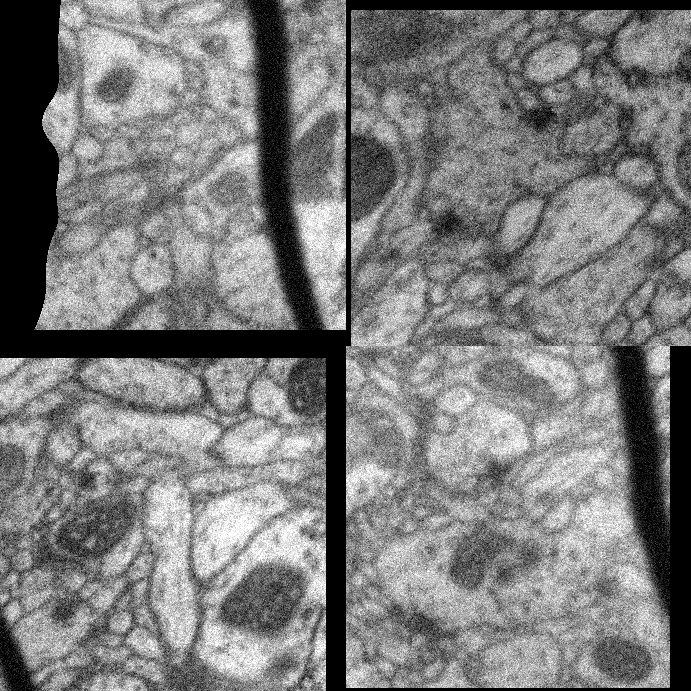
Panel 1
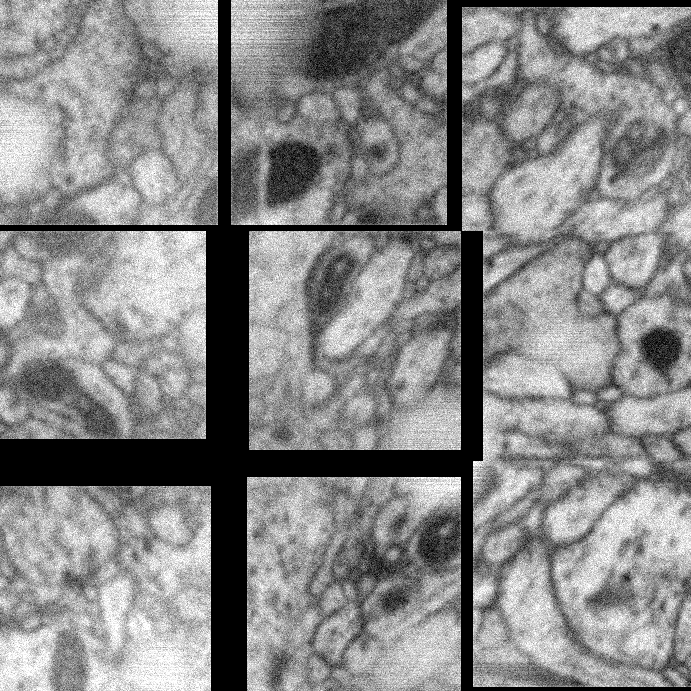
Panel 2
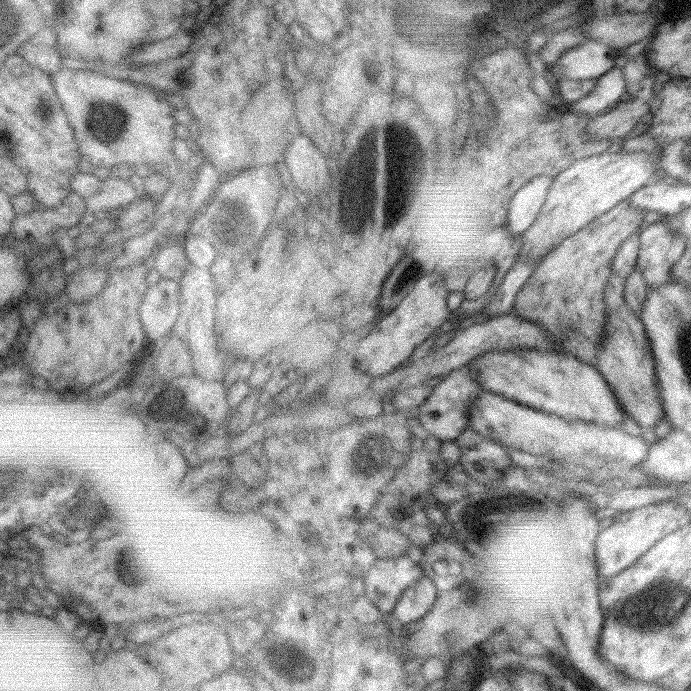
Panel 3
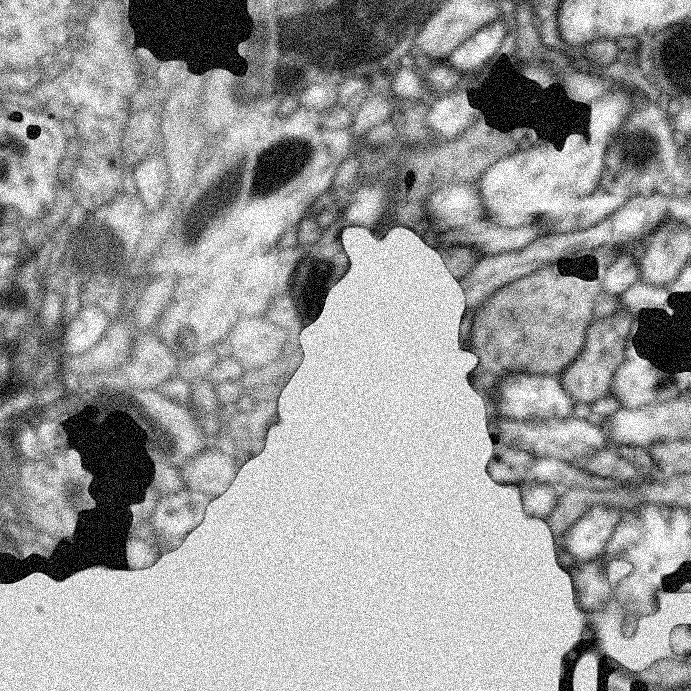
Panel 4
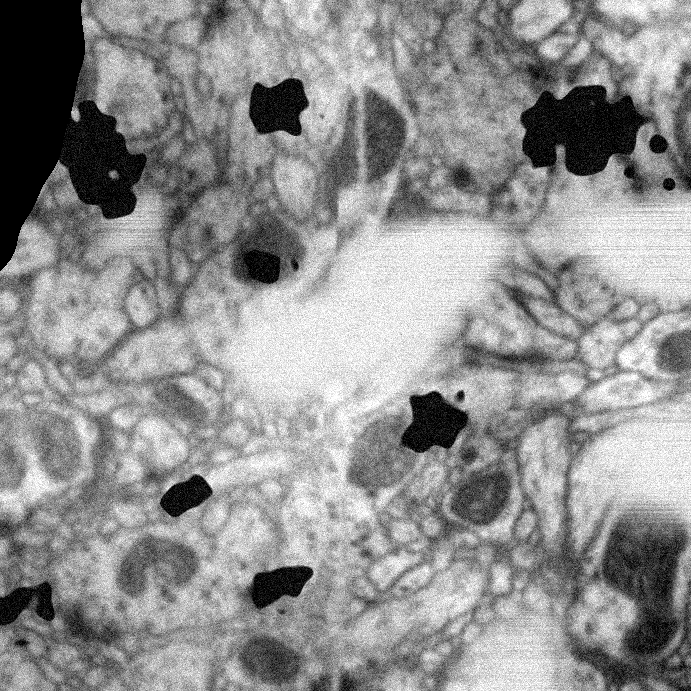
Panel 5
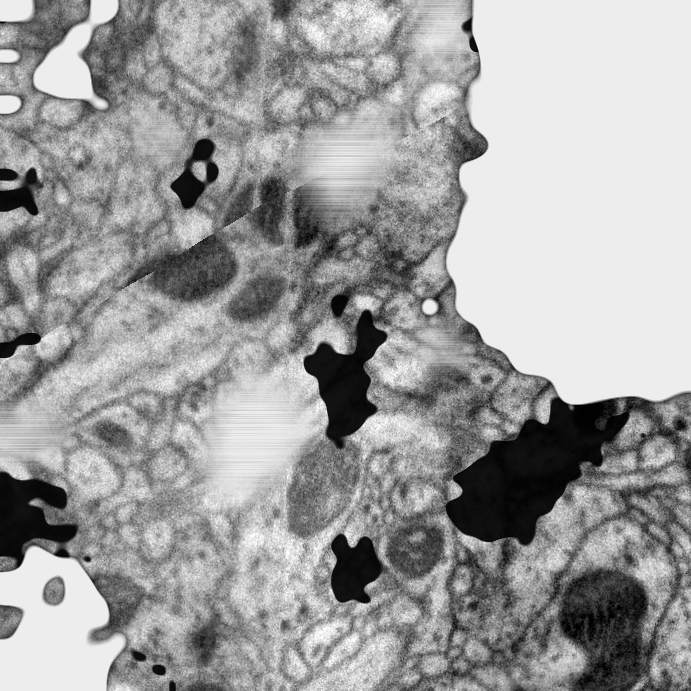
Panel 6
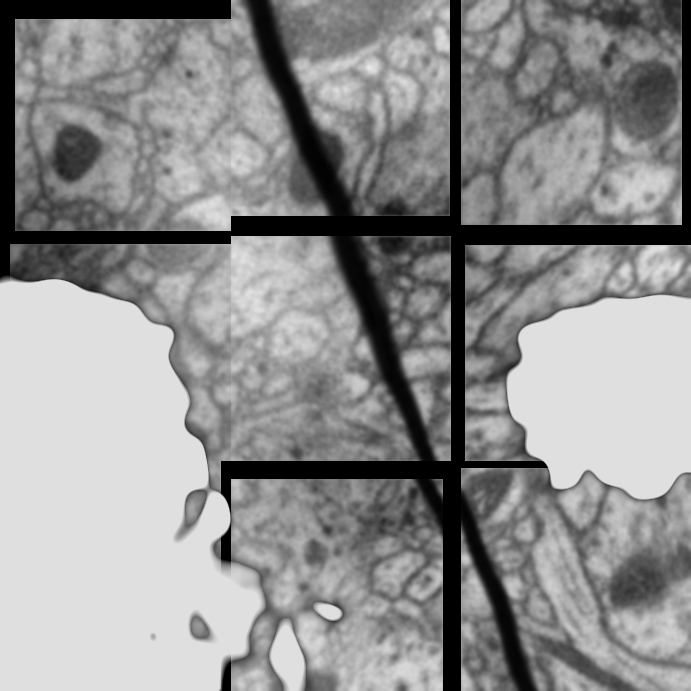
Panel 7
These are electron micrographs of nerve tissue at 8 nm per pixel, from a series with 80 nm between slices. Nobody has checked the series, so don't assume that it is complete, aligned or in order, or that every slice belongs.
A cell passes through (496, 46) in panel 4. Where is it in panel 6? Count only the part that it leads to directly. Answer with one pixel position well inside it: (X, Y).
(439, 108)

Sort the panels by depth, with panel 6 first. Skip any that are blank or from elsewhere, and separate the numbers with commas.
6, 5, 1, 3, 7, 2, 4

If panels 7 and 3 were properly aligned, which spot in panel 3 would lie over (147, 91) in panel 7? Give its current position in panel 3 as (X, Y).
(181, 53)

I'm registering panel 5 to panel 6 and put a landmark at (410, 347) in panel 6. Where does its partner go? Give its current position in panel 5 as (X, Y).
(496, 291)

